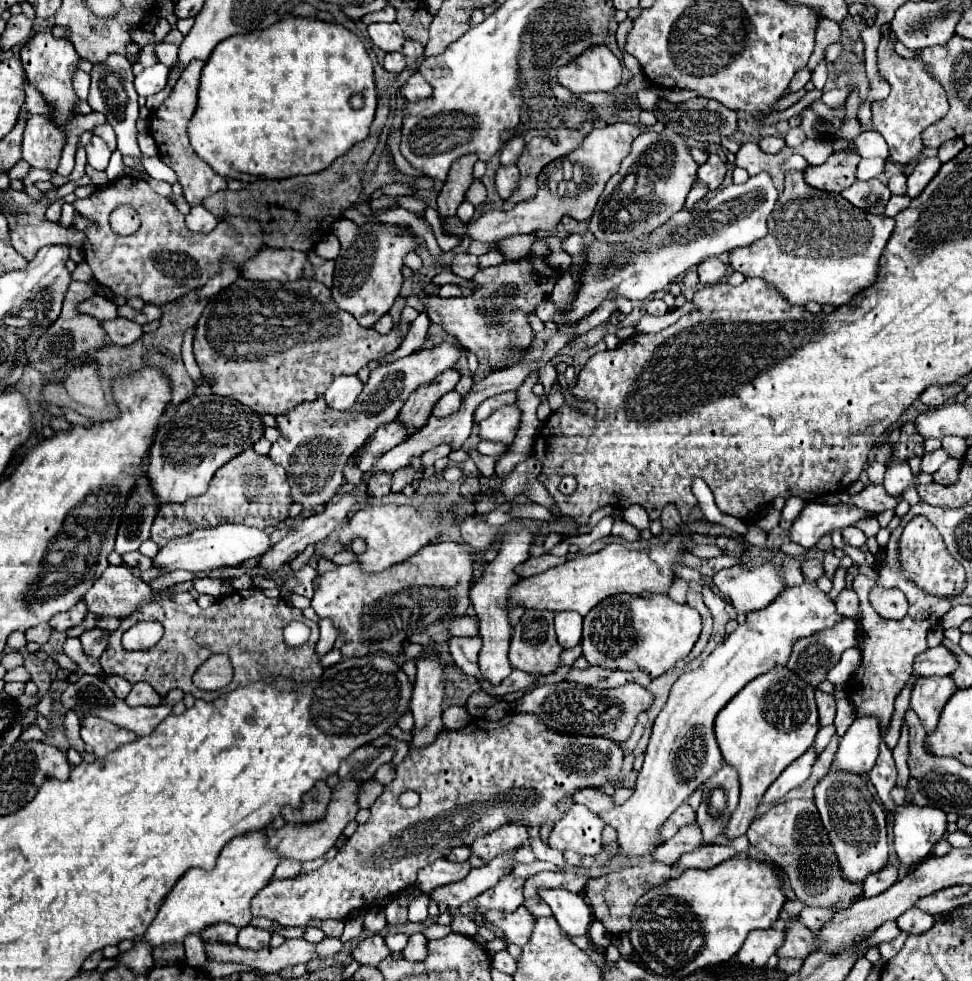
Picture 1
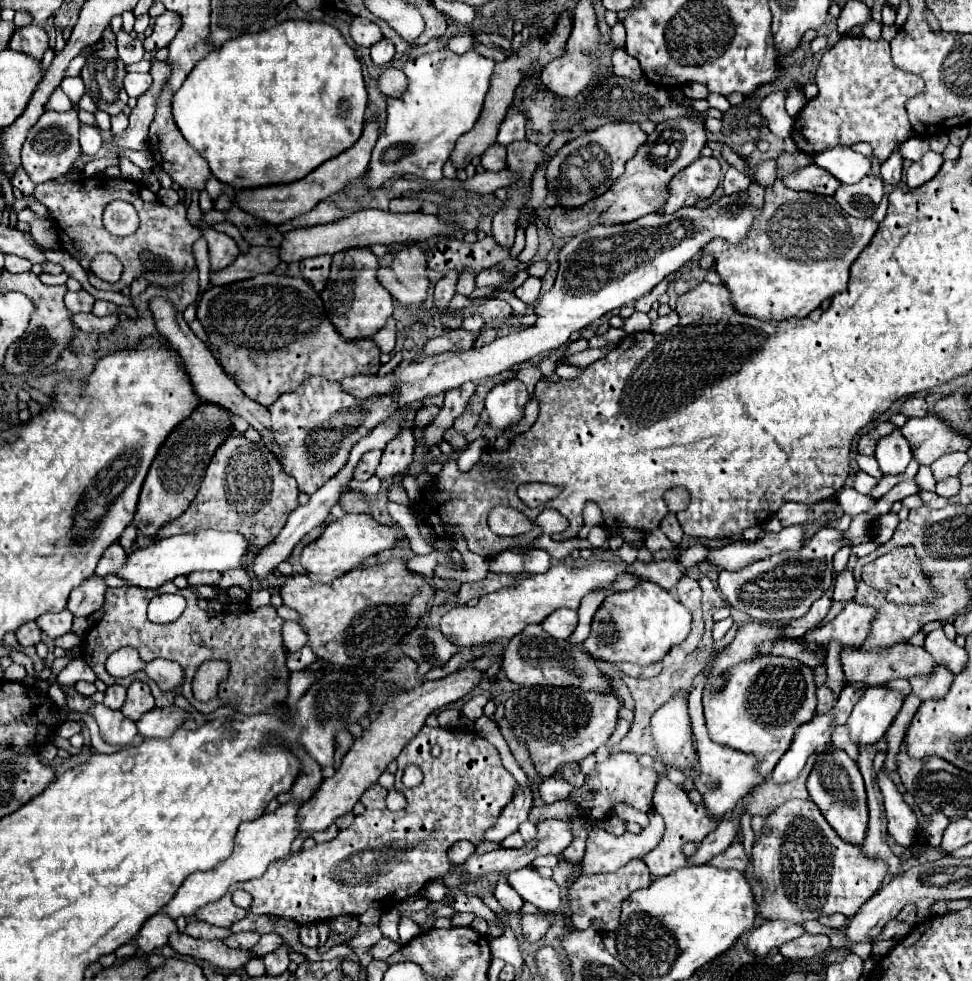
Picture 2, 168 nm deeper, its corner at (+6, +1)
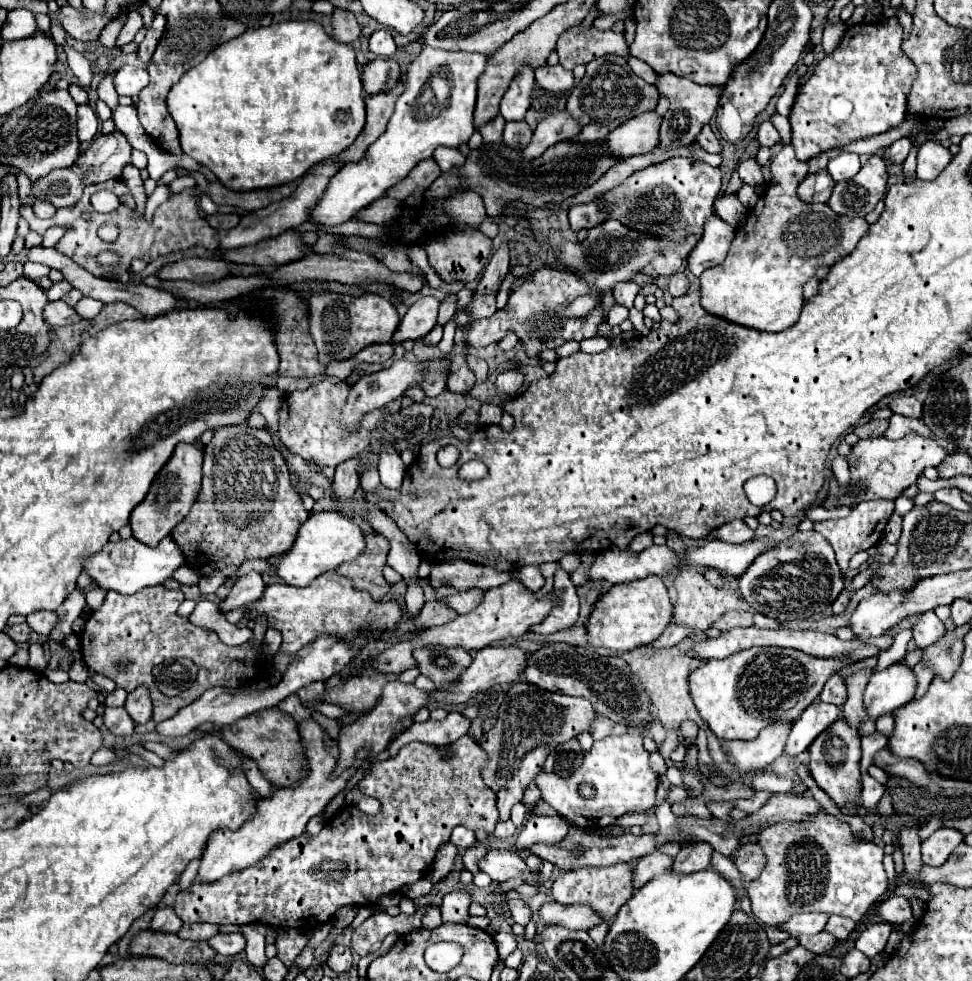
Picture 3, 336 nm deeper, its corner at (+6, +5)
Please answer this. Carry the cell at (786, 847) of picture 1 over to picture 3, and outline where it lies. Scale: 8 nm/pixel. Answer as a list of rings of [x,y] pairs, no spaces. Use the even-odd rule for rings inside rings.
[[[820,813],[800,823],[780,821],[780,825],[772,825],[760,833],[760,845],[766,853],[766,867],[758,879],[748,883],[746,891],[752,901],[754,917],[764,925],[780,927],[788,917],[808,911],[824,911],[828,915],[842,915],[860,921],[868,907],[888,889],[888,877],[882,867],[884,849],[872,841],[858,839],[850,831],[848,823],[834,815]]]

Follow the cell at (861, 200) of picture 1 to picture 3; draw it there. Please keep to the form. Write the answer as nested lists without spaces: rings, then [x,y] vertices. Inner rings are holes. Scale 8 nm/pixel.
[[[872,155],[854,177],[834,185],[828,205],[840,215],[864,217],[884,197],[886,181],[888,171],[884,159],[880,155]]]

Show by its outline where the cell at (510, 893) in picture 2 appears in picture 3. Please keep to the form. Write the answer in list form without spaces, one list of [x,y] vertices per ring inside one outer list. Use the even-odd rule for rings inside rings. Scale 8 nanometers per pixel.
[[[512,899],[512,901],[508,901],[508,905],[510,905],[512,917],[514,917],[516,923],[526,925],[526,923],[530,921],[530,917],[532,917],[532,909],[530,909],[528,903],[524,903],[522,899]]]

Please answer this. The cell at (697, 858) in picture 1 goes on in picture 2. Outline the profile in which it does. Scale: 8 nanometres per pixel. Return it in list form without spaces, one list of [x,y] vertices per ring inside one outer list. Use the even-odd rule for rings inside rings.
[[[734,841],[724,853],[716,855],[708,865],[714,865],[718,869],[738,869],[738,871],[746,871],[746,853],[740,841]]]

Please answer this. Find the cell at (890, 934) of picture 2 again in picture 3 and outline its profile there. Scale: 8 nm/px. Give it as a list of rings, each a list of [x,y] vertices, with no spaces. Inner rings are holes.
[[[888,923],[870,925],[866,931],[860,933],[860,937],[856,941],[856,949],[860,949],[866,957],[872,959],[884,951],[890,933],[892,933],[892,925],[888,925]]]

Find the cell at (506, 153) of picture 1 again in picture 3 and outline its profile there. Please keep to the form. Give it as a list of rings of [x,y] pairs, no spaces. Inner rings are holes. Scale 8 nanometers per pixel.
[[[520,69],[520,73],[512,79],[512,85],[504,93],[500,101],[500,115],[506,121],[522,121],[528,107],[530,107],[530,95],[534,89],[534,69]]]

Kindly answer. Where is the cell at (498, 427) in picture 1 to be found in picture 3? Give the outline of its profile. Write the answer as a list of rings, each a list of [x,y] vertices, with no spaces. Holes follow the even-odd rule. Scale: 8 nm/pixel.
[[[508,369],[508,371],[502,371],[498,377],[496,377],[496,387],[498,387],[498,393],[518,393],[524,385],[524,373],[520,369]]]

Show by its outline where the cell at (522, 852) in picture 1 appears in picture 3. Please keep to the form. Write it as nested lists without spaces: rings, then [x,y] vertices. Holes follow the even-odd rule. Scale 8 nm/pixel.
[[[498,821],[496,825],[496,831],[494,831],[494,837],[500,837],[500,839],[506,839],[506,837],[512,837],[516,833],[516,827],[512,821]]]

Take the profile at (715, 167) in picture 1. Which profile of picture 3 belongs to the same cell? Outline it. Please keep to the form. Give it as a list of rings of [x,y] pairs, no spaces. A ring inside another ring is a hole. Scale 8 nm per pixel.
[[[674,157],[664,163],[650,165],[644,171],[636,171],[630,175],[624,183],[610,189],[606,199],[606,211],[600,203],[586,203],[586,205],[574,205],[568,211],[570,225],[574,231],[580,229],[592,229],[592,225],[604,223],[604,219],[616,219],[628,225],[630,229],[636,229],[646,235],[656,235],[656,239],[664,239],[660,233],[668,233],[672,229],[684,229],[686,239],[680,243],[680,247],[668,247],[664,253],[656,253],[648,267],[644,267],[644,275],[674,275],[682,263],[686,261],[692,247],[702,237],[702,225],[704,221],[714,213],[714,201],[720,193],[720,169],[694,159],[682,159]],[[652,227],[658,233],[652,233]]]

